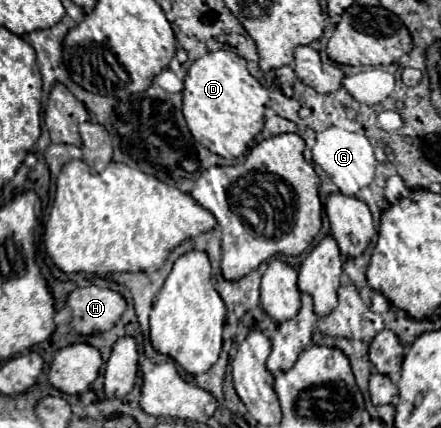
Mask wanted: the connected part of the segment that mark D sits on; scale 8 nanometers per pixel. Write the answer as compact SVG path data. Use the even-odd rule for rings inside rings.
M207 52L187 70L183 88L183 116L187 126L199 144L223 158L239 158L247 152L253 138L263 130L267 102L269 90L249 74L247 62L235 52Z

